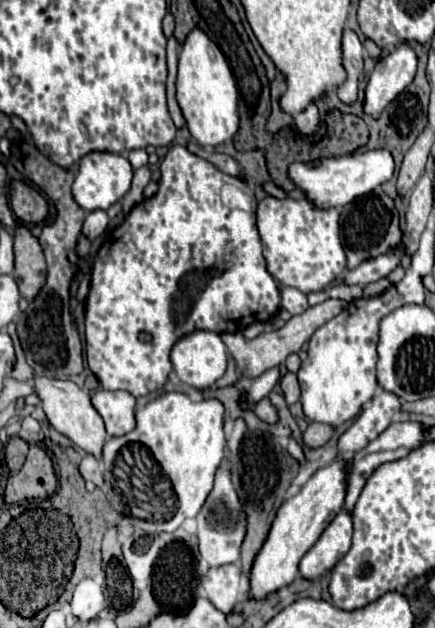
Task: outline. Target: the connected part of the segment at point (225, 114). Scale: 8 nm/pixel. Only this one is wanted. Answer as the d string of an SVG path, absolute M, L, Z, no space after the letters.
M192 30L182 46L178 62L176 96L192 138L204 148L216 148L238 132L238 88L220 48L202 32Z

